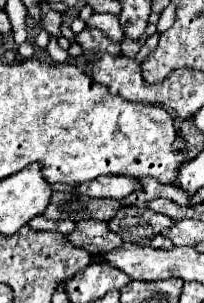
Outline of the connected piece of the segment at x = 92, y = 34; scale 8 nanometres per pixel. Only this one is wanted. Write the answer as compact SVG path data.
M85 28L83 32L75 34L75 42L83 48L83 56L89 56L89 52L109 52L109 54L119 54L121 44L107 38L105 32L97 28Z

